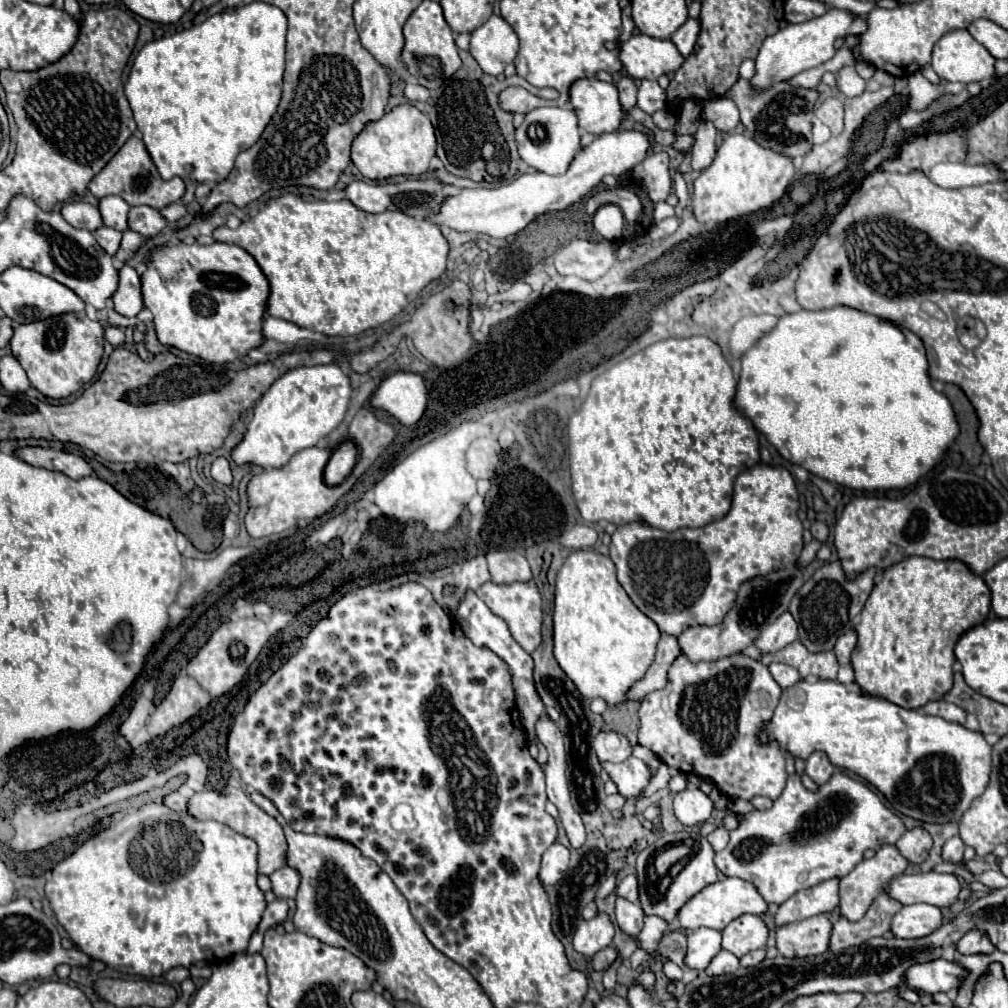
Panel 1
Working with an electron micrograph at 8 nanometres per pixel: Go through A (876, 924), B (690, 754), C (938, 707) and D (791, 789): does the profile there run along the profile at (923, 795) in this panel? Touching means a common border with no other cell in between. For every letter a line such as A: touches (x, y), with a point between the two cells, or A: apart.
A: apart
B: touches (764, 722)
C: touches (941, 717)
D: touches (853, 775)

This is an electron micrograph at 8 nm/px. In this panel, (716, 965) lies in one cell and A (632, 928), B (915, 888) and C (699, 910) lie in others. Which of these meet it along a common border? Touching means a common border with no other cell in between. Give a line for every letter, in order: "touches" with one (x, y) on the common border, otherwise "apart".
A: apart
B: apart
C: apart

